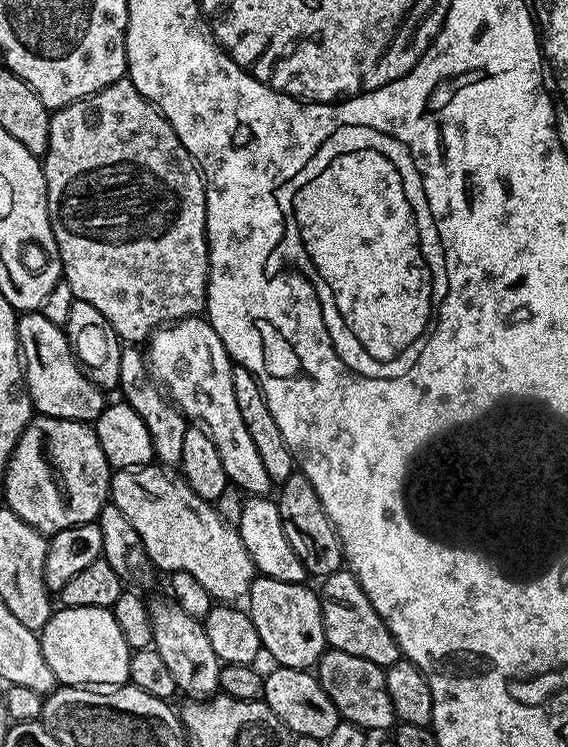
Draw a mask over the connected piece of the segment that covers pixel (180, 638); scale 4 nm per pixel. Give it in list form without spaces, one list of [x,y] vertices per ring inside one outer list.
[[[168,598],[156,601],[153,599],[148,610],[152,619],[152,647],[158,650],[158,654],[162,654],[177,689],[181,693],[185,692],[192,700],[207,700],[217,695],[222,665],[218,654],[214,654],[210,641],[206,639],[203,623],[190,618],[190,614],[182,610],[182,606]]]

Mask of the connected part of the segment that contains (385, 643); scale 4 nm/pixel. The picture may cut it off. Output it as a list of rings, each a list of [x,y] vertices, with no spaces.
[[[347,570],[335,572],[323,577],[321,584],[324,585],[318,588],[318,595],[322,610],[324,642],[328,648],[346,650],[346,654],[366,658],[385,670],[394,662],[402,659],[394,634],[390,634],[386,622],[382,622],[378,610],[374,610],[366,590],[362,590],[362,586],[353,572]]]

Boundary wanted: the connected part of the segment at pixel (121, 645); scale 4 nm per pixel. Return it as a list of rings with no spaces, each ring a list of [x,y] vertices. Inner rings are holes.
[[[57,607],[46,626],[38,633],[42,646],[42,658],[46,658],[46,666],[50,666],[57,681],[64,686],[124,686],[129,683],[130,658],[132,652],[126,638],[122,638],[122,629],[114,622],[111,608],[81,608]]]

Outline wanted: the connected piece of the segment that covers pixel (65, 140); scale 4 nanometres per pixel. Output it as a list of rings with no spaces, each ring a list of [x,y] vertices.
[[[125,78],[90,94],[81,100],[70,102],[64,108],[55,109],[49,115],[50,134],[48,148],[44,151],[42,163],[46,178],[46,198],[48,199],[48,213],[50,226],[54,230],[54,238],[58,242],[60,267],[62,278],[70,286],[77,300],[90,302],[90,305],[109,320],[110,326],[117,333],[121,341],[132,346],[140,346],[158,328],[177,320],[184,320],[188,316],[200,316],[208,303],[208,235],[206,234],[206,187],[204,174],[196,159],[182,146],[178,134],[164,119],[160,109],[151,104],[140,93],[132,81]]]

